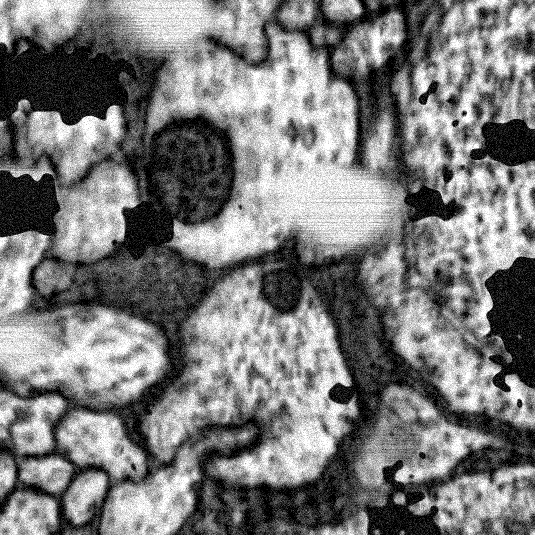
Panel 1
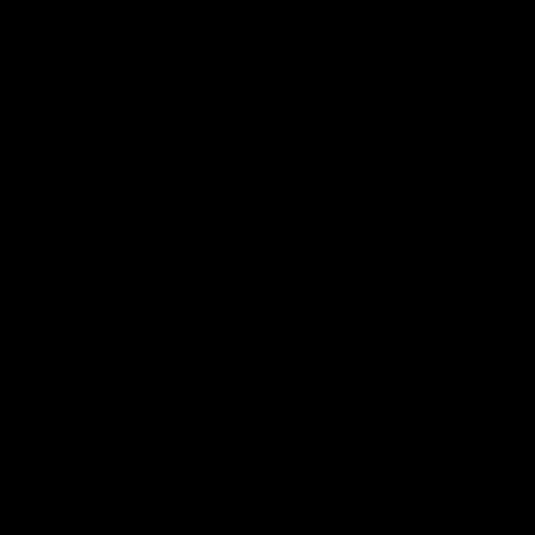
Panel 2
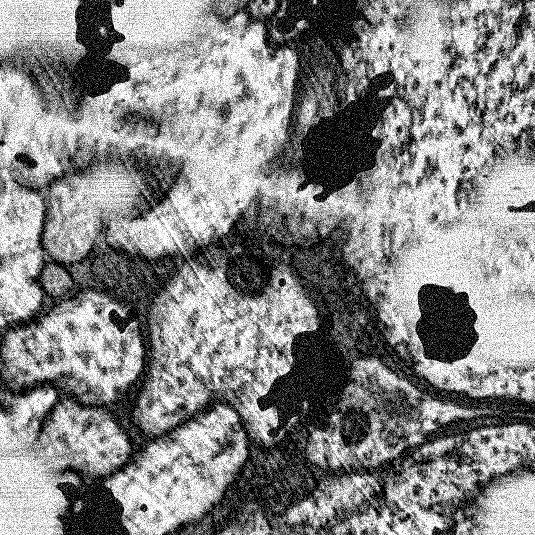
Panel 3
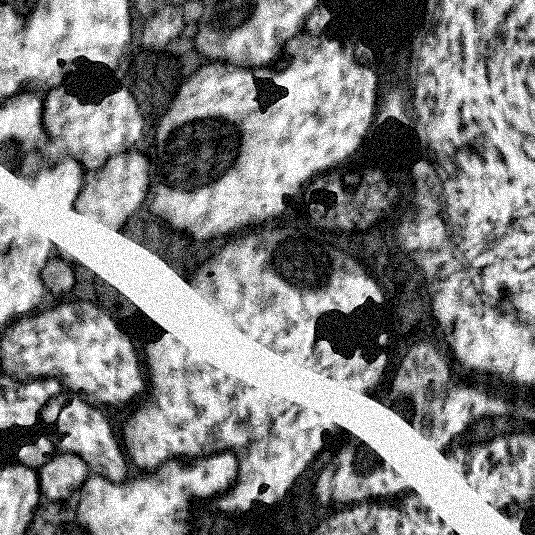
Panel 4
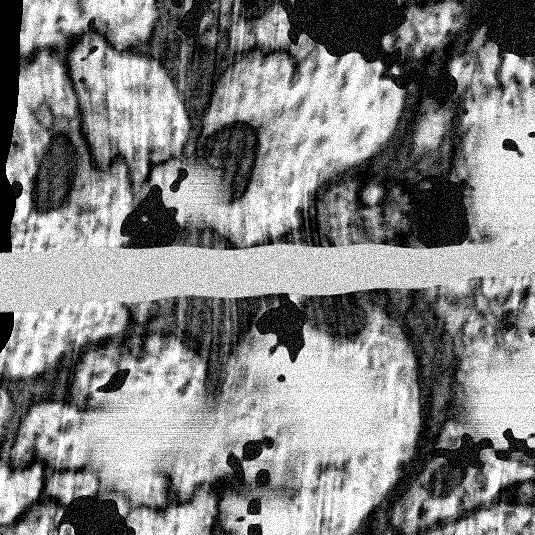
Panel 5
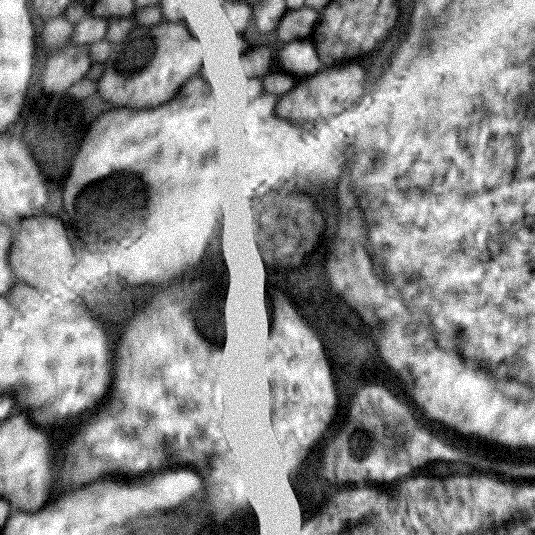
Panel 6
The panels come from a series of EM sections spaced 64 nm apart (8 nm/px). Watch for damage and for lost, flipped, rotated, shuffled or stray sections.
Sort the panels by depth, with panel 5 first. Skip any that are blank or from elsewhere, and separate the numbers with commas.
5, 1, 4, 6, 3

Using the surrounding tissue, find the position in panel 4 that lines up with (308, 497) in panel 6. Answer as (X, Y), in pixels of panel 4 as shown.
(295, 517)

